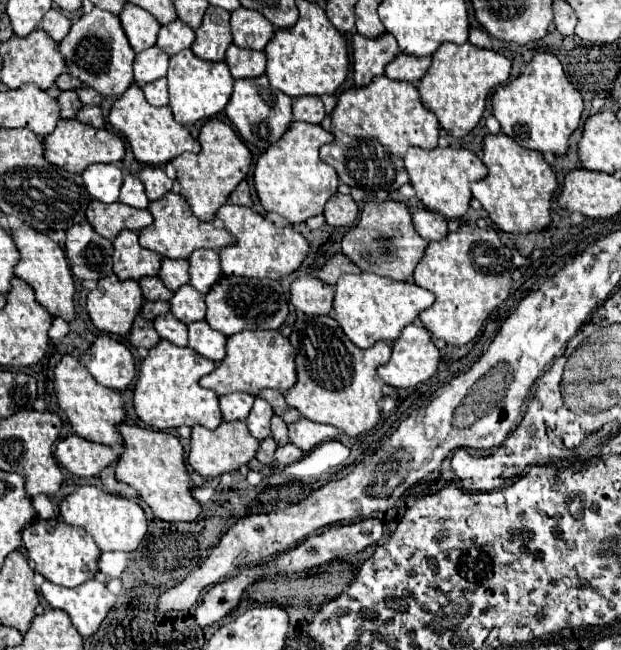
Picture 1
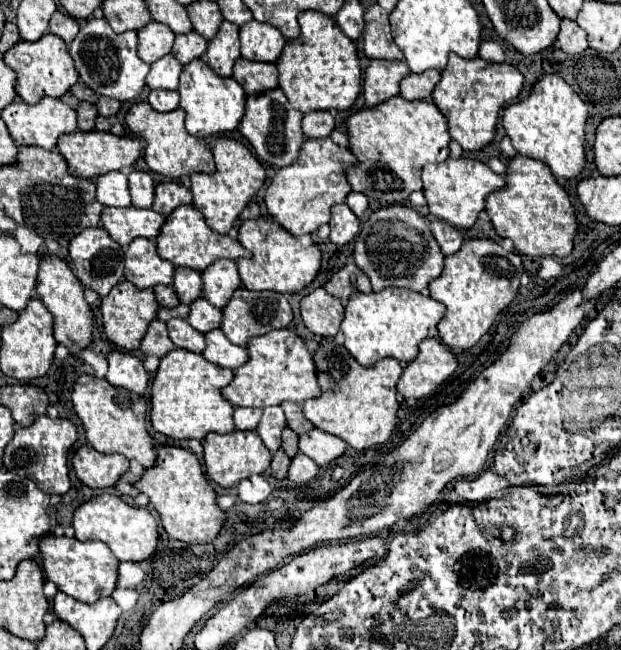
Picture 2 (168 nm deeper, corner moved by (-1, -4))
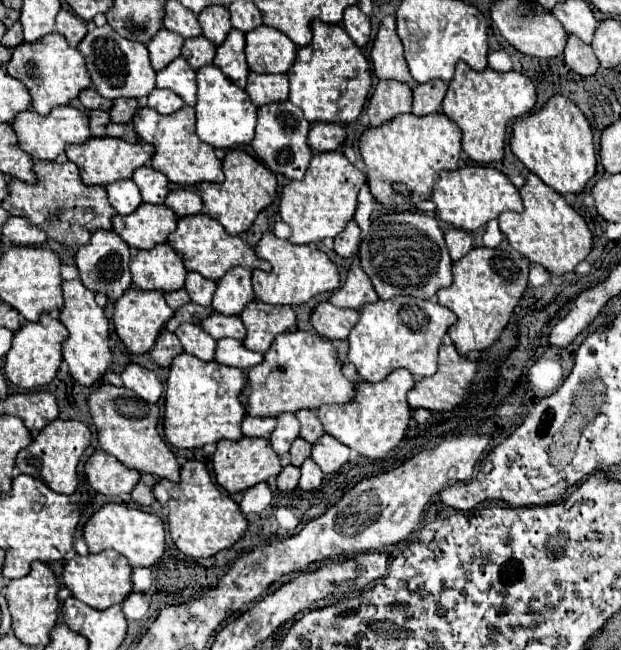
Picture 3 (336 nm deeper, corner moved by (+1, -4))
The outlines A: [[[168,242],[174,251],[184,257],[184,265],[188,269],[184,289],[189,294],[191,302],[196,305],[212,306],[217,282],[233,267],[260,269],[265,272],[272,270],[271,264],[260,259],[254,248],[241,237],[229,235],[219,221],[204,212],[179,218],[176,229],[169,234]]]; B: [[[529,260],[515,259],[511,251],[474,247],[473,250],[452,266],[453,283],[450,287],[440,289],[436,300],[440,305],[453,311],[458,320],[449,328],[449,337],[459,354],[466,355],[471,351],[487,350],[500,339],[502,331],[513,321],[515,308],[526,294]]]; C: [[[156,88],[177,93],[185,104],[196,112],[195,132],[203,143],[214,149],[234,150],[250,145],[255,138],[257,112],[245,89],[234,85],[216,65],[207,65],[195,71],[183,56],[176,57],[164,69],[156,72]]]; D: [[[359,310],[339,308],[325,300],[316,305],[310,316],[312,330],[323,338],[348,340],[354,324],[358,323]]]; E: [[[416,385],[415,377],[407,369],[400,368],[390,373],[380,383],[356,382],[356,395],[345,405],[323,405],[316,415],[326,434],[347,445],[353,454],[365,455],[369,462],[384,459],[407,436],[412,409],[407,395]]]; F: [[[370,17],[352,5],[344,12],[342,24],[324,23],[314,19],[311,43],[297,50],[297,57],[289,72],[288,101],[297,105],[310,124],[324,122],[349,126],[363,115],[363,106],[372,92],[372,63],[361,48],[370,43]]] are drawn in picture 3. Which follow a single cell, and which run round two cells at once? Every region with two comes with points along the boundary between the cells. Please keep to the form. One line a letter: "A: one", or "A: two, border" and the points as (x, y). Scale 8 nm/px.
A: two, border (188, 271), (195, 270), (216, 282)
B: one
C: two, border (196, 71), (197, 90), (194, 106)
D: one
E: one
F: two, border (342, 24), (348, 36), (360, 48)

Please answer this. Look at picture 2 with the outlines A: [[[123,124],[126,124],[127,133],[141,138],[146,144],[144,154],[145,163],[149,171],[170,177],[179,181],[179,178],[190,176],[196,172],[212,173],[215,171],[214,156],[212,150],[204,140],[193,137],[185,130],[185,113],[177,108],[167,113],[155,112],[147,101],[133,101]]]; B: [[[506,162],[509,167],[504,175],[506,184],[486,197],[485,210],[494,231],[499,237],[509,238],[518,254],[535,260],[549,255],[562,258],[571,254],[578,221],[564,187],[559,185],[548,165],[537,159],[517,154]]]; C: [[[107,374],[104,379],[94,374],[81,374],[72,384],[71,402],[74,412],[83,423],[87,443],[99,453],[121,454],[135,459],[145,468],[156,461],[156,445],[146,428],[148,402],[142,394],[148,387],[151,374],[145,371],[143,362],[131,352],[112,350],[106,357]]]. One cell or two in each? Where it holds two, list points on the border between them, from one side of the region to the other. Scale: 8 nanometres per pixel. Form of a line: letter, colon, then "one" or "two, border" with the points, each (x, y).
A: one
B: one
C: two, border (104, 379), (115, 386), (123, 386), (141, 394)

